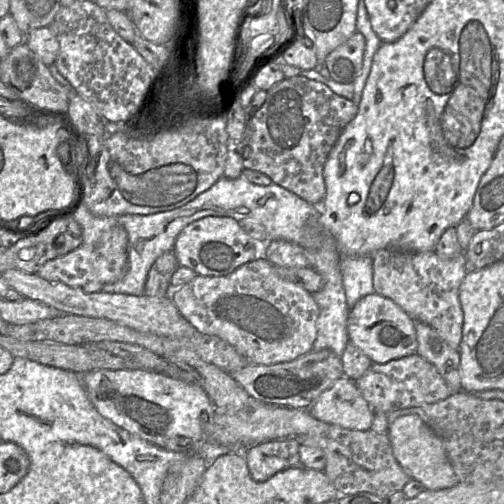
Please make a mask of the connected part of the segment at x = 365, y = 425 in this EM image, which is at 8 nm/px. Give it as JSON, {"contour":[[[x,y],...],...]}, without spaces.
{"contour":[[[346,376],[323,391],[309,411],[322,422],[360,431],[370,430],[374,417],[355,381]]]}

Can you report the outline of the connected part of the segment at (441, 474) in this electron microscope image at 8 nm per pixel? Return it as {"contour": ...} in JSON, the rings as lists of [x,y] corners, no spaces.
{"contour":[[[405,415],[395,419],[389,425],[387,435],[397,462],[411,479],[421,482],[426,490],[442,490],[458,484],[442,441],[418,415]]]}

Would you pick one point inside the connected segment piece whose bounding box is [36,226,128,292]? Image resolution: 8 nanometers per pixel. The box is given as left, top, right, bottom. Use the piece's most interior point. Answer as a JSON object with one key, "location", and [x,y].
{"location":[89,267]}

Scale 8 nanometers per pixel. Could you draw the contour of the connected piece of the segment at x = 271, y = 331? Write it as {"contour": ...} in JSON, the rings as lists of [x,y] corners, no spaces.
{"contour":[[[265,258],[249,261],[226,276],[197,276],[173,289],[171,299],[200,333],[219,337],[250,363],[270,365],[292,361],[312,350],[319,308],[313,295],[281,278]]]}

